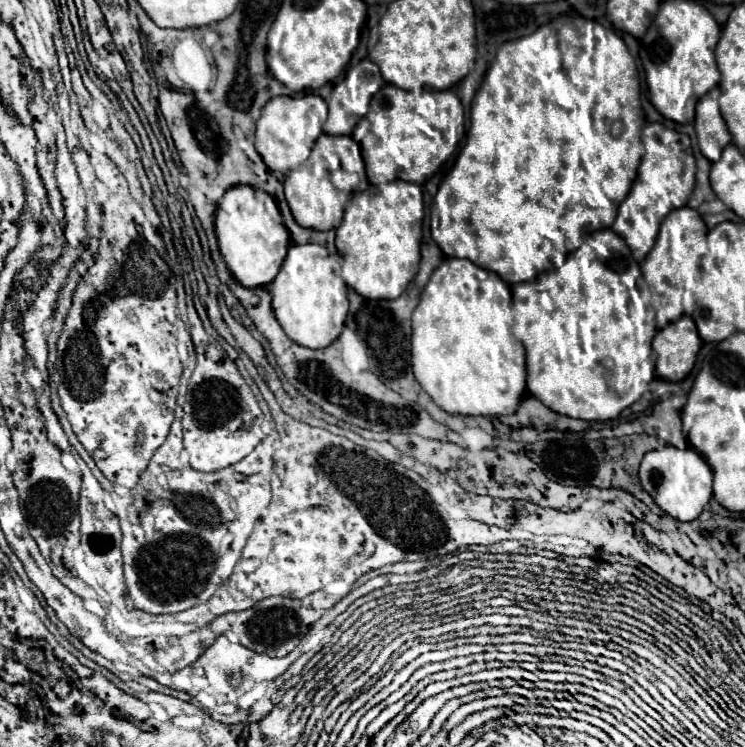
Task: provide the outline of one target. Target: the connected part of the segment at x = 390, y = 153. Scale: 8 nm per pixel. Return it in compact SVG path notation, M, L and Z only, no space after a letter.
M385 85L369 105L369 113L359 121L352 138L359 144L361 155L367 169L369 183L379 185L383 181L411 181L423 185L457 149L458 144L465 136L465 118L463 105L453 91L431 91L425 89L423 93L405 91L395 85Z

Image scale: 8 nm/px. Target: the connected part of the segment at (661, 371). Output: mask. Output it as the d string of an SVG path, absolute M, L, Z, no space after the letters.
M681 317L657 331L653 351L657 353L657 377L665 381L683 381L695 365L701 337L691 317Z

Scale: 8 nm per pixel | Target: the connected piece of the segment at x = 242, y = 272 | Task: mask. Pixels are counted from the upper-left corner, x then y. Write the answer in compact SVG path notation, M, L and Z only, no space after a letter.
M249 185L231 187L223 195L223 201L219 201L215 213L215 231L219 251L229 271L243 287L263 287L271 283L279 273L291 245L289 231L283 224L275 199L265 191Z

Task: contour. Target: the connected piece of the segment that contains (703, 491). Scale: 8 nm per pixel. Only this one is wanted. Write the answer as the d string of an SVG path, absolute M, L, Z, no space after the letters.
M665 445L649 451L639 467L639 479L643 489L655 499L655 503L677 521L693 521L711 499L713 471L707 461L693 449L677 449Z

